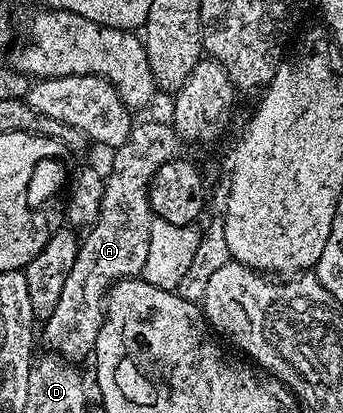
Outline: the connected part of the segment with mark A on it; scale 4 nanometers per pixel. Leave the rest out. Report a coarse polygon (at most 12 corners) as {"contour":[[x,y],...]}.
{"contour":[[134,124],[112,154],[97,221],[78,244],[46,350],[97,347],[109,287],[141,277],[149,184],[178,156],[172,124]]}

